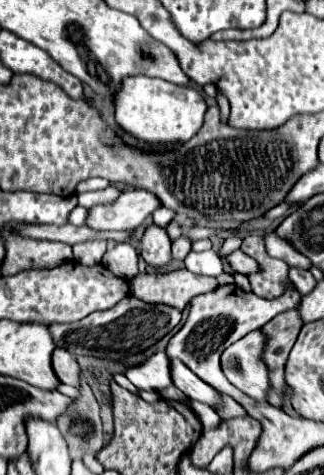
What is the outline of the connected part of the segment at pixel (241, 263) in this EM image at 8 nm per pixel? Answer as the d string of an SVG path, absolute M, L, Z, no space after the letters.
M237 249L235 253L231 253L231 255L227 257L227 261L231 263L231 267L233 267L237 273L249 275L249 273L257 273L257 271L259 271L259 263L257 263L255 259L251 259L249 255L245 255L241 249Z

